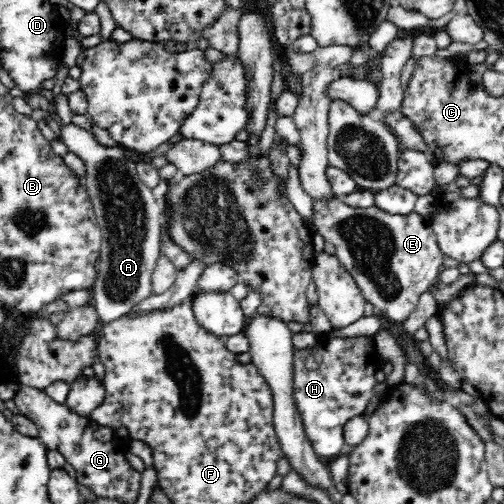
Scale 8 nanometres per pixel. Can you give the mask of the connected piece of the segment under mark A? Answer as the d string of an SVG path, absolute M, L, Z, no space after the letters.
M72 122L61 126L60 140L70 152L77 154L86 166L85 189L102 232L97 280L92 286L92 303L104 322L127 314L134 305L153 294L152 276L160 258L163 240L164 216L152 189L142 181L135 163L128 159L123 146L109 147L98 143L92 131L86 131Z

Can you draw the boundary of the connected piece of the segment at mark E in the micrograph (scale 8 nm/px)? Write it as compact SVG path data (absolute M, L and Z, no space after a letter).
M336 196L330 197L330 200L314 200L313 226L316 233L334 245L336 258L353 277L367 302L373 304L377 315L383 314L397 324L403 323L412 314L420 295L428 292L431 284L439 280L444 254L435 239L429 219L422 218L416 212L402 216L389 214L376 206L353 208Z

